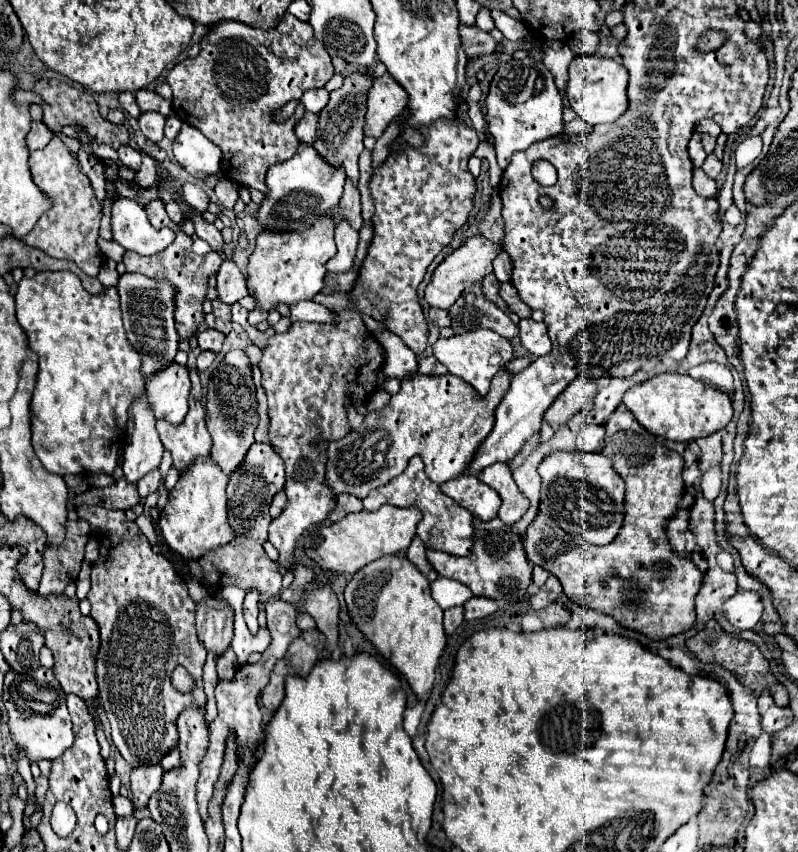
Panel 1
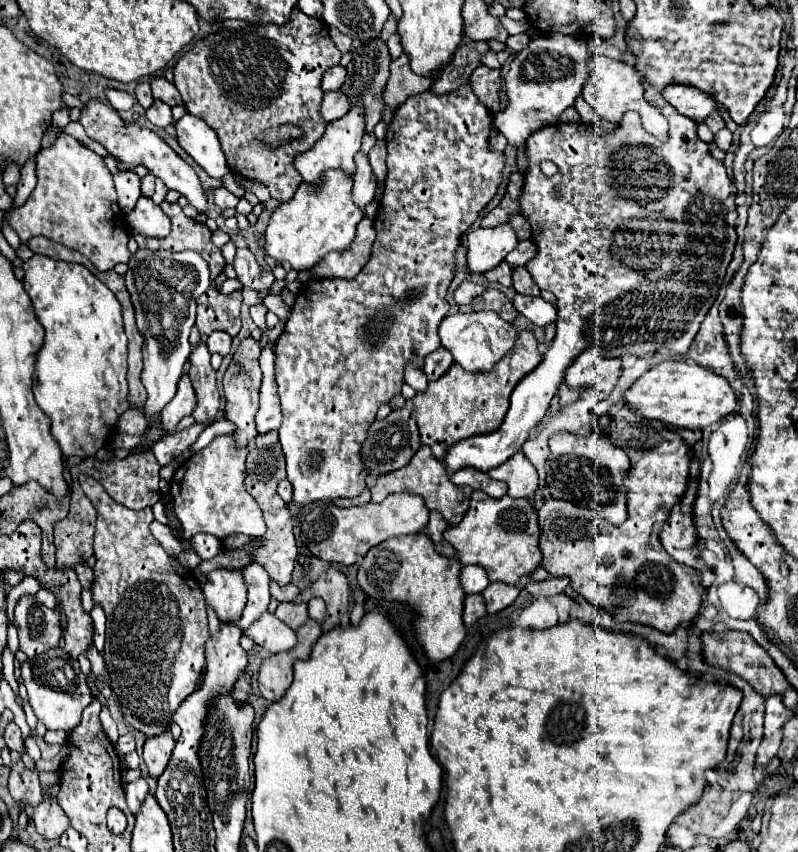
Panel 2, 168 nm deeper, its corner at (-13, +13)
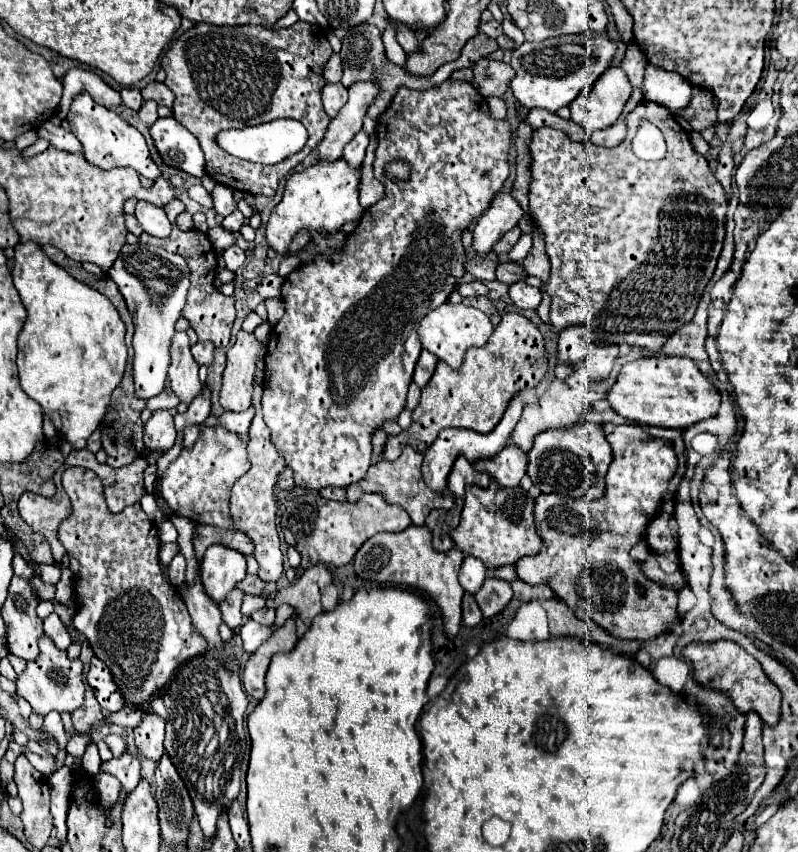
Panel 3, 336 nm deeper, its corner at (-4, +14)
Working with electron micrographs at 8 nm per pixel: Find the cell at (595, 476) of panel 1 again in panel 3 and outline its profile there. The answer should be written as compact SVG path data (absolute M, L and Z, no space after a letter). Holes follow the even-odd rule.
M592 422L576 424L570 430L546 430L534 438L534 446L528 452L528 476L532 482L544 492L544 494L562 494L568 498L584 498L592 486L600 488L600 494L604 494L604 478L608 472L608 466L612 462L612 448L606 440L606 434L602 426L596 426Z

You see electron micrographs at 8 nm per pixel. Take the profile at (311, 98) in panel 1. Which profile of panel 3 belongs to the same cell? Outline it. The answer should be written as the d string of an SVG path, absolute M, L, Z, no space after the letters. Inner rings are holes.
M332 54L330 60L328 60L326 66L324 66L324 80L330 82L330 84L336 84L336 82L340 82L340 78L342 78L340 56L338 56L338 54Z

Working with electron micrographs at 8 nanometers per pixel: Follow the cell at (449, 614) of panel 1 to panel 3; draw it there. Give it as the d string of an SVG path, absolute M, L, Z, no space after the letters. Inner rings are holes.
M468 592L462 598L462 620L466 626L476 626L482 620L482 612L480 612L474 596Z

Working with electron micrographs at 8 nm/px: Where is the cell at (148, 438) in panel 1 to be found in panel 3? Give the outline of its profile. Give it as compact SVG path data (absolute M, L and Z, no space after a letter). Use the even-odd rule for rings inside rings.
M126 244L112 268L108 270L110 278L118 284L130 316L134 320L134 386L136 396L148 400L160 394L168 380L168 362L170 362L170 346L172 336L176 334L174 324L182 316L182 308L188 296L190 286L190 270L188 262L180 258L180 254L166 252L164 248L146 246L146 244ZM160 288L172 288L160 296Z

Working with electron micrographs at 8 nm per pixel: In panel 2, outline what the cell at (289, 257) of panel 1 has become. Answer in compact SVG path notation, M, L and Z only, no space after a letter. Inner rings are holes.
M327 169L319 183L301 183L297 193L281 203L267 225L267 253L277 261L287 261L295 271L315 267L325 253L343 251L355 237L357 223L365 217L353 203L353 179L339 169Z

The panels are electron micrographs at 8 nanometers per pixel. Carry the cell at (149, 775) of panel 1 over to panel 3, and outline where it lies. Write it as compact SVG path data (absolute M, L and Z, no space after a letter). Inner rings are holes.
M148 712L144 722L138 728L134 728L136 746L144 758L158 762L164 754L164 726L166 722L158 714Z

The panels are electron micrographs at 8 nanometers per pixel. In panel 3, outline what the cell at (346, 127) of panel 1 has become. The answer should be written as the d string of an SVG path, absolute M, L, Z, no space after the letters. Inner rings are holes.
M360 24L360 26L354 26L346 32L346 36L342 38L340 58L342 58L342 68L344 68L342 84L346 88L352 86L354 82L376 82L378 78L382 78L386 74L386 84L376 84L376 86L380 86L380 94L376 96L376 102L372 102L372 106L368 108L368 116L372 120L376 120L388 108L388 104L394 98L394 94L398 92L398 88L404 86L404 70L400 70L400 66L392 64L386 58L380 30L376 26L370 26L370 24Z

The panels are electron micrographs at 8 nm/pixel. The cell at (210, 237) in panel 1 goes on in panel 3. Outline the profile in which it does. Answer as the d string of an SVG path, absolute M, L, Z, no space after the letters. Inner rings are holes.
M80 92L78 96L74 96L66 120L70 124L70 130L82 142L84 158L92 166L96 166L100 170L110 170L116 166L128 166L128 168L134 168L138 174L142 174L150 180L156 180L160 176L160 168L152 160L150 148L148 148L144 136L134 126L130 126L124 118L120 118L116 112L112 112L104 106L98 106L90 98L88 92Z

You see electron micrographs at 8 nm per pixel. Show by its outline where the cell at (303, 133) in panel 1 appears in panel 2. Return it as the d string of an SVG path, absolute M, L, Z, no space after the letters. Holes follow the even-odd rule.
M329 91L323 97L323 105L321 105L321 115L327 123L341 119L347 111L349 111L351 103L347 99L347 95L343 95L341 91Z

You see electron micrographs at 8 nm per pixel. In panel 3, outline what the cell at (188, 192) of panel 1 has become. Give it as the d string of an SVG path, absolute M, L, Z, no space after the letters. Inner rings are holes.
M216 184L212 190L212 202L214 202L216 214L220 214L220 216L228 216L236 208L236 202L232 198L232 190L228 190L228 186Z

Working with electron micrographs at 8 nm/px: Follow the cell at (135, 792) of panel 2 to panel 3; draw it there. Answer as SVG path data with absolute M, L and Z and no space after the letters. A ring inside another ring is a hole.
M126 752L120 758L112 758L110 762L104 762L102 772L116 776L122 784L122 790L132 792L140 782L140 760Z

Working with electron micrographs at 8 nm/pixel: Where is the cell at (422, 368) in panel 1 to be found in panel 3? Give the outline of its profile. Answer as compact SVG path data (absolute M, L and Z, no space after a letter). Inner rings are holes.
M422 350L420 358L418 358L418 362L416 362L416 370L414 370L414 382L416 382L420 388L424 388L424 386L428 384L428 380L432 378L436 364L438 364L438 358L436 358L432 352Z

